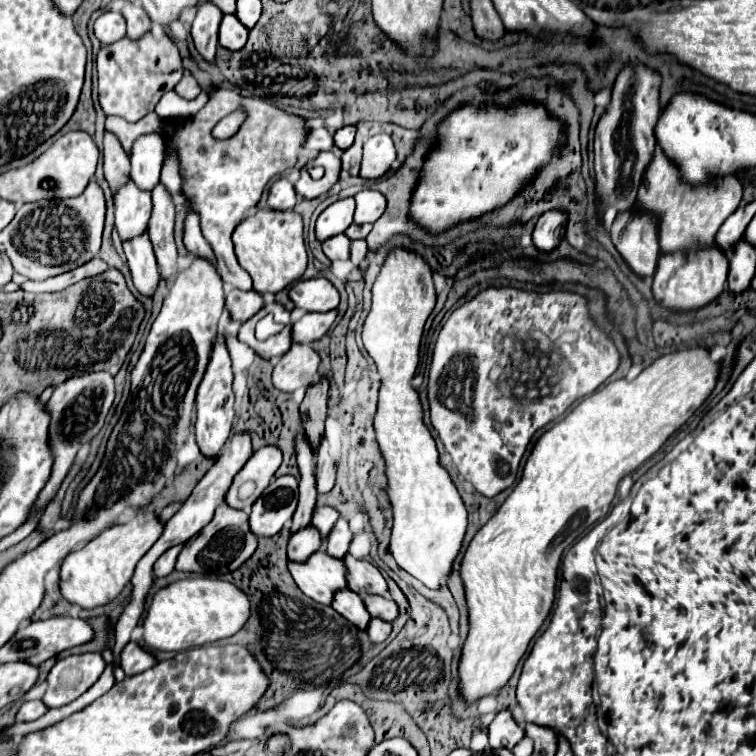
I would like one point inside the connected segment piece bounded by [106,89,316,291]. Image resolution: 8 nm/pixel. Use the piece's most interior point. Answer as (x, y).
(224, 178)

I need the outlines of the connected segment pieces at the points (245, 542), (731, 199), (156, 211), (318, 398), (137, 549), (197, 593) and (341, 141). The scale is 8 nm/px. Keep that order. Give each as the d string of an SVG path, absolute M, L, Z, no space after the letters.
M224 503L216 509L214 519L196 537L184 543L184 549L180 551L176 561L176 569L200 575L226 575L236 571L254 551L256 551L256 535L248 527L248 515Z
M656 145L656 157L648 167L648 175L644 175L644 185L638 189L636 199L636 213L648 213L658 219L658 243L660 255L674 255L674 253L690 253L690 251L704 251L714 245L716 233L720 225L740 207L742 189L736 181L728 181L724 189L688 189L680 181L678 169L664 157L662 149Z
M164 183L152 189L152 217L148 223L160 275L170 279L176 273L176 245L174 245L174 199Z
M320 379L312 389L306 391L306 397L300 405L302 427L310 447L316 451L324 437L324 421L326 421L326 401L328 401L328 381Z
M156 517L142 525L136 519L132 519L128 523L108 527L104 533L100 533L88 545L84 545L78 551L72 551L62 561L62 569L60 569L62 597L68 603L74 603L82 609L94 609L94 607L106 605L112 599L116 599L122 593L122 589L130 583L136 563L160 537L162 527L164 527L164 523L158 521Z
M190 577L170 583L168 587L154 593L152 603L142 619L144 643L150 651L184 651L214 643L224 637L232 637L242 629L248 619L248 597L228 583L206 577Z
M348 125L348 127L342 127L340 131L336 131L334 135L334 141L340 149L348 149L352 143L354 143L354 137L356 137L356 127Z

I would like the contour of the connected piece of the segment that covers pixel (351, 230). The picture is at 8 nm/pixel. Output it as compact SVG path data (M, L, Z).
M352 223L352 225L346 229L346 235L348 235L350 239L366 239L370 231L372 231L372 225L370 225L370 223L364 223L364 225Z

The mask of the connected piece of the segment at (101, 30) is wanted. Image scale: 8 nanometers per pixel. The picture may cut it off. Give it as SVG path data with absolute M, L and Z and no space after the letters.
M104 11L96 21L94 21L94 35L102 45L110 45L112 41L118 41L120 37L126 35L126 21L120 13L116 11Z

